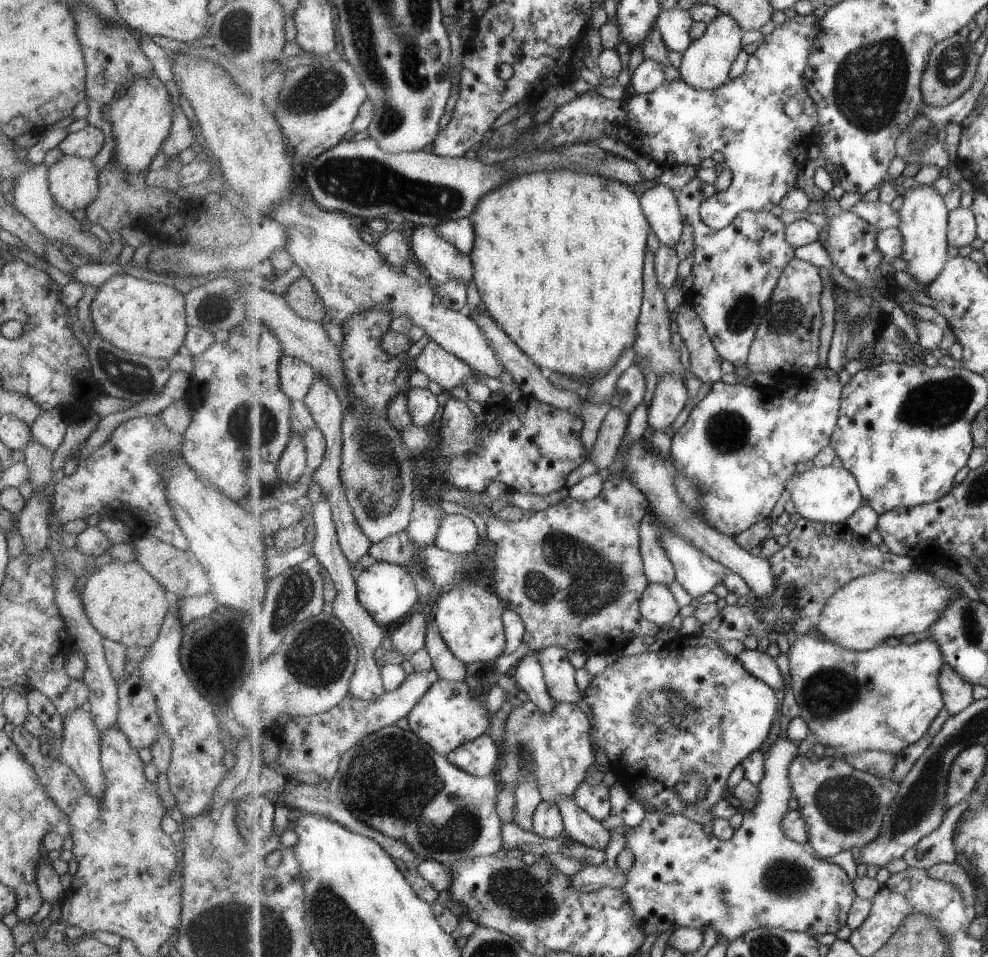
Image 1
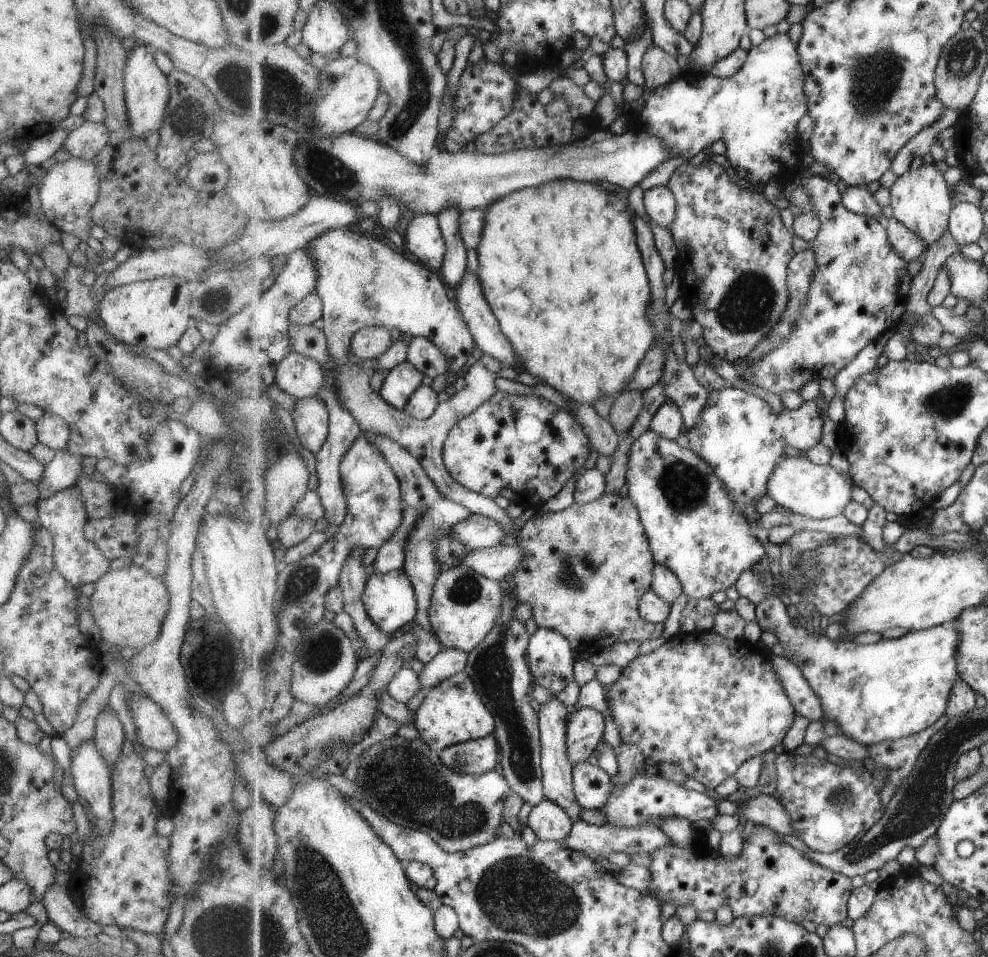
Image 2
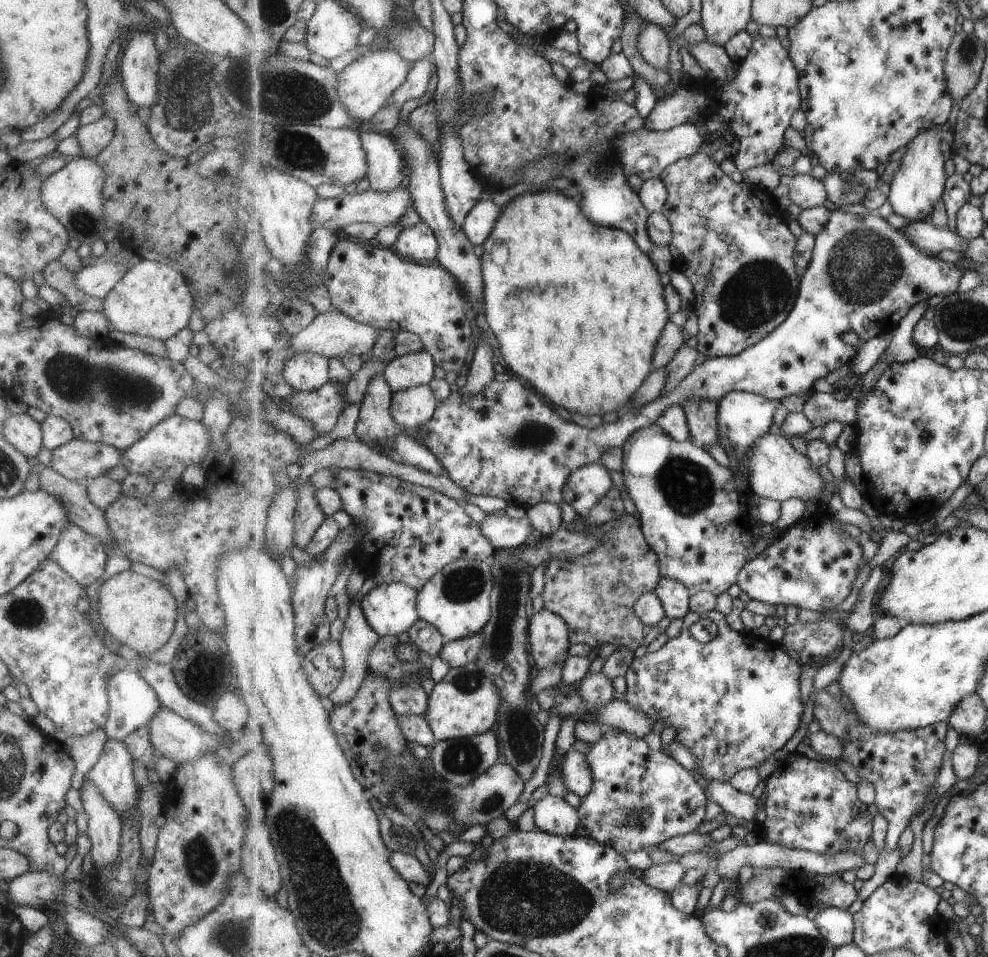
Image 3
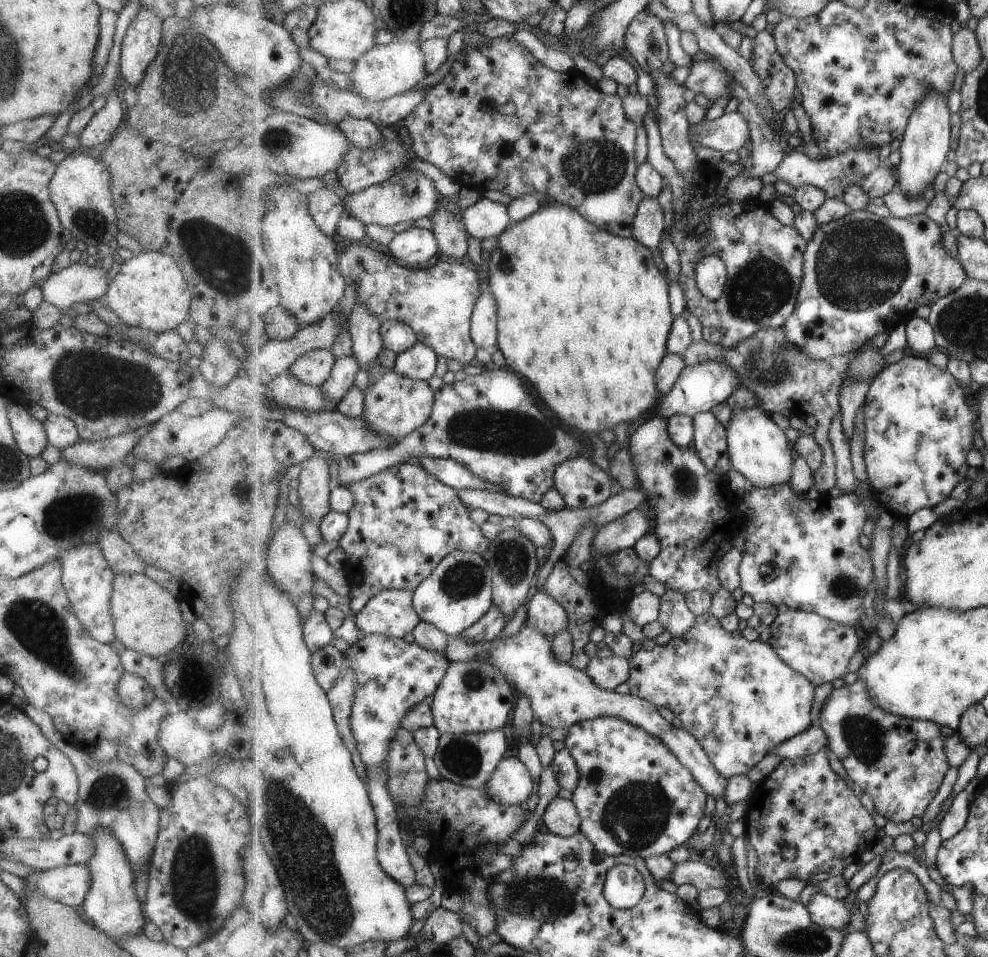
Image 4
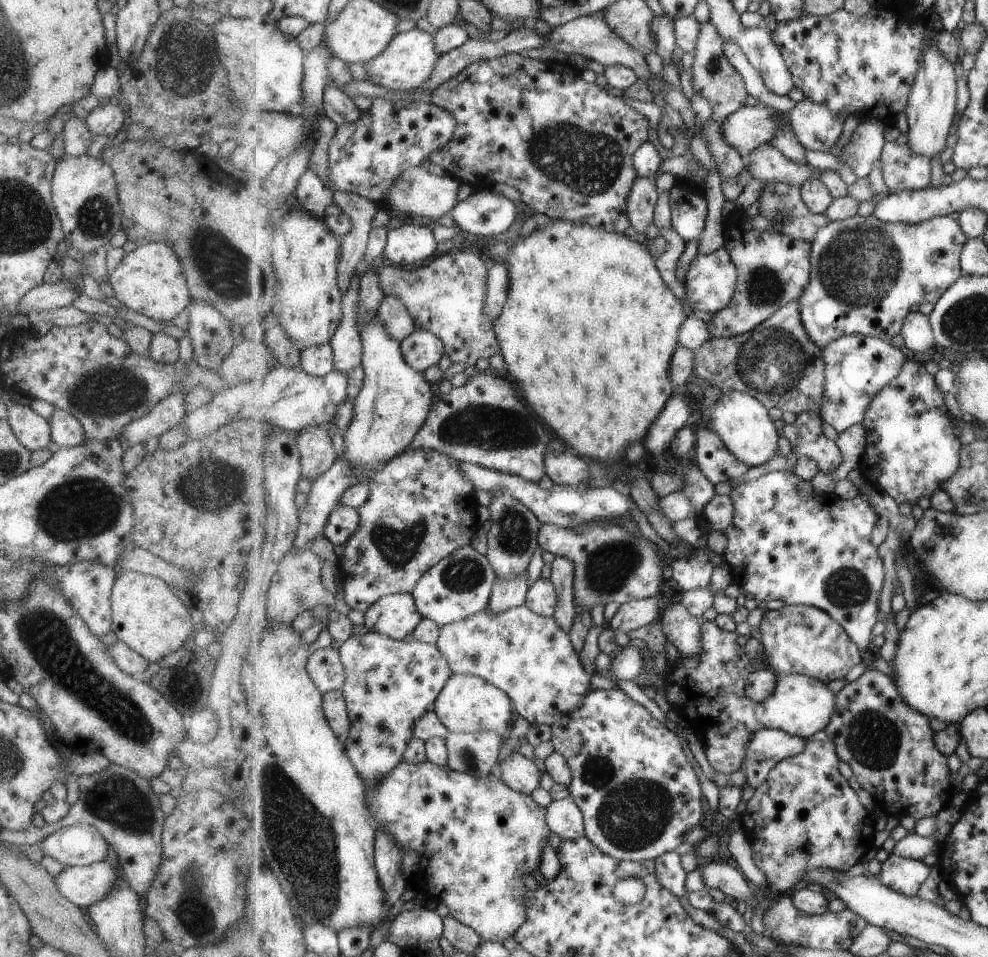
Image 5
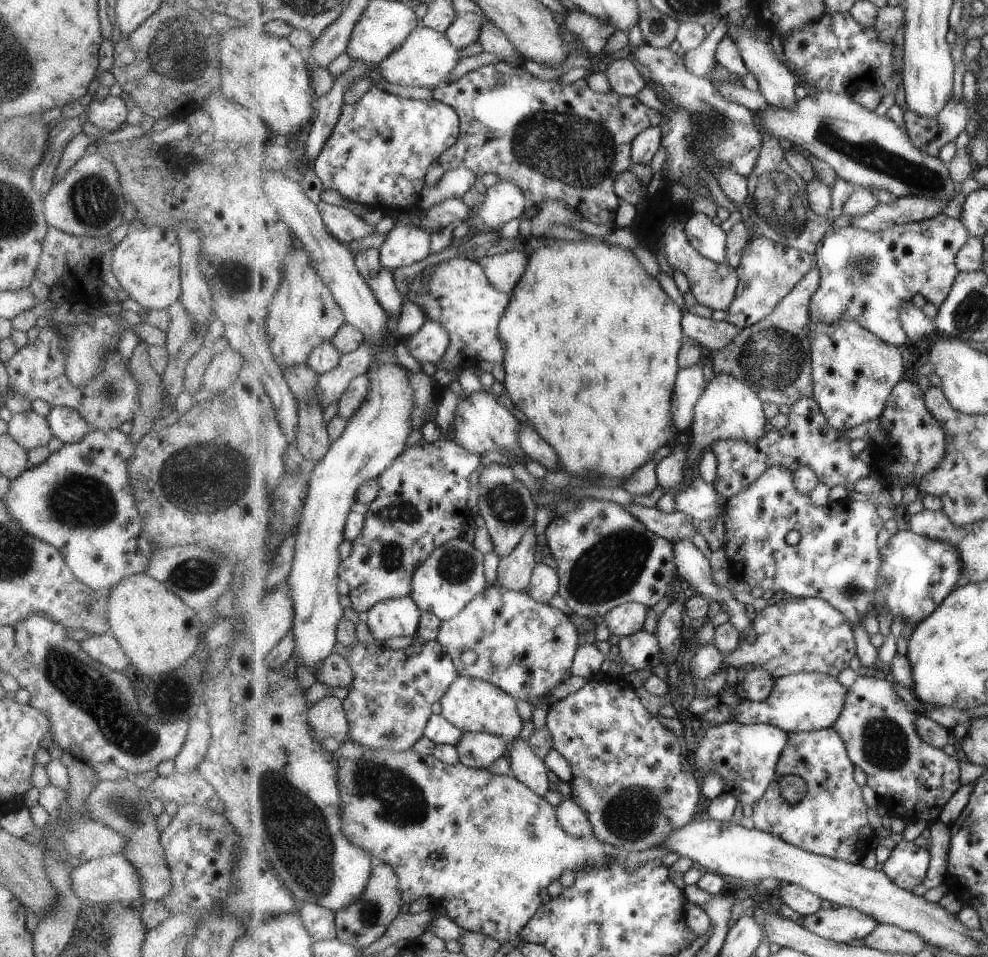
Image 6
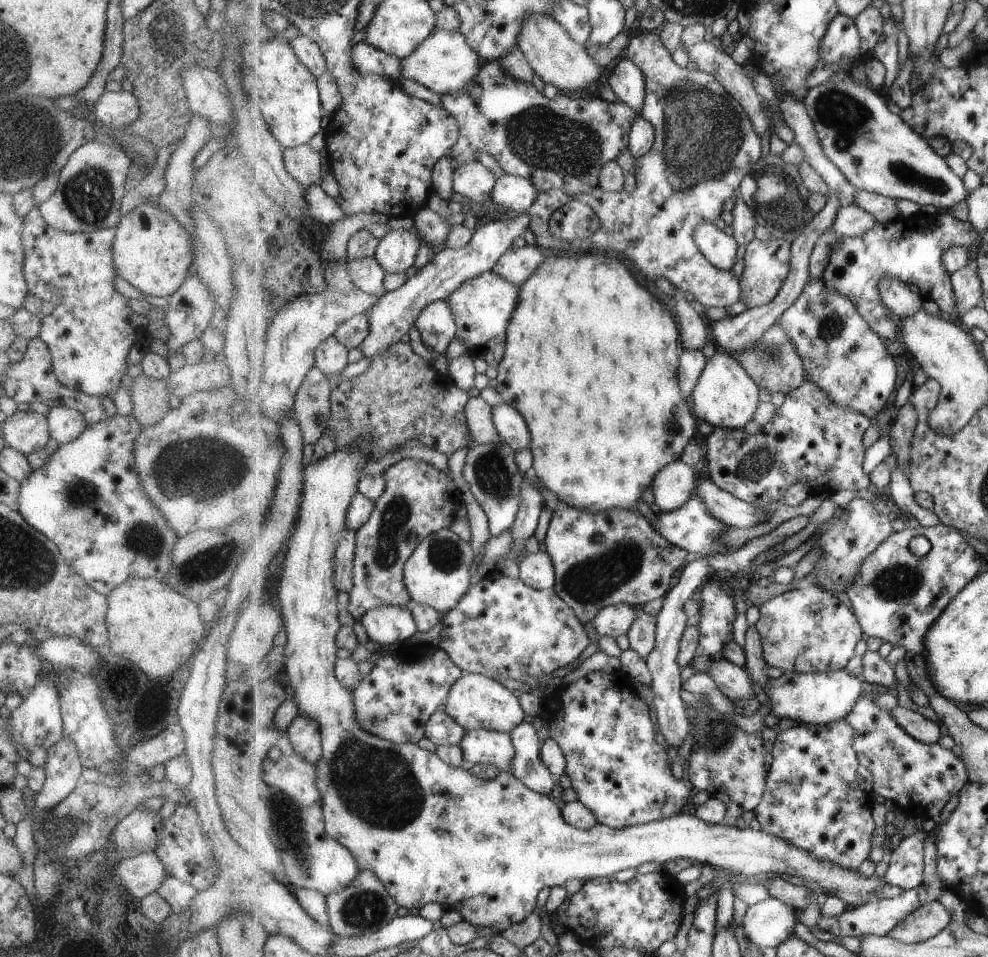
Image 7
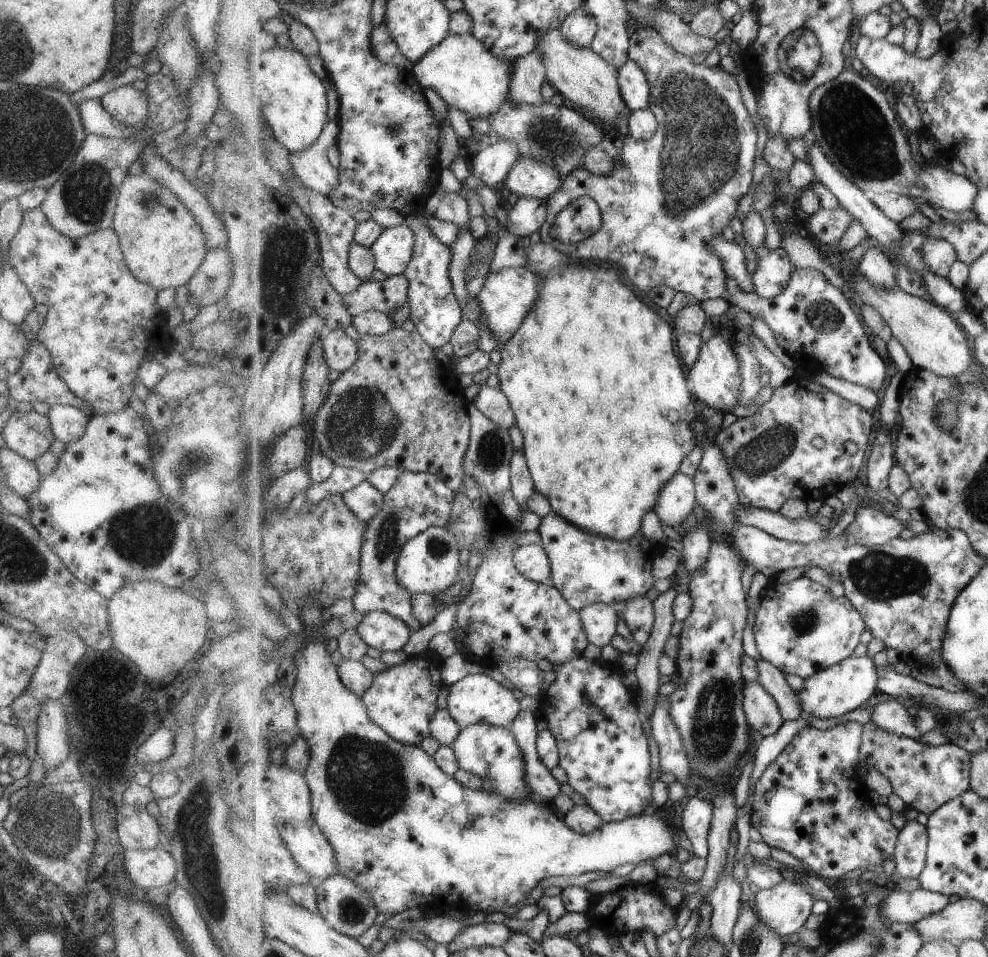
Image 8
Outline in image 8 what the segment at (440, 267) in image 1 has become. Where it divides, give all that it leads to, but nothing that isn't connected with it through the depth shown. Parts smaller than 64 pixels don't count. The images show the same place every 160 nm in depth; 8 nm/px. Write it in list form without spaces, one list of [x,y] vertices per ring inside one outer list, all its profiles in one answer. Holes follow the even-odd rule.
[[[403,222],[387,227],[370,249],[374,252],[377,269],[390,277],[404,274],[413,258],[415,247],[415,232]]]

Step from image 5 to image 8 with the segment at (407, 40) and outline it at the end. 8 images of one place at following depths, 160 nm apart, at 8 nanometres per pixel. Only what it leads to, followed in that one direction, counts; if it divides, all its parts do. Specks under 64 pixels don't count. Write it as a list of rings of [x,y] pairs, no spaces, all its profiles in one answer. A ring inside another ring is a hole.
[[[451,33],[415,63],[413,72],[425,89],[429,87],[436,90],[449,106],[467,116],[479,118],[494,115],[506,102],[513,76],[513,63],[495,56],[473,34]]]

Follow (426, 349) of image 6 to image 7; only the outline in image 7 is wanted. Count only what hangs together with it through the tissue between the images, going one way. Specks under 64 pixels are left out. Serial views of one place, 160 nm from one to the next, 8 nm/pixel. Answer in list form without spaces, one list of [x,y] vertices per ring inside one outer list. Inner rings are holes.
[[[439,299],[433,304],[425,307],[425,310],[419,315],[416,322],[416,328],[421,334],[422,342],[427,349],[431,349],[437,355],[446,354],[451,341],[458,336],[458,324],[455,313],[450,307],[449,300]]]

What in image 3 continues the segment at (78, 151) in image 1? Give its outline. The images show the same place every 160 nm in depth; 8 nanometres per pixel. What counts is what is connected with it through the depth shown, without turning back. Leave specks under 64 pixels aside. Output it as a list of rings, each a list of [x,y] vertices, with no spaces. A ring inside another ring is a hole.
[[[103,115],[99,120],[88,125],[79,125],[74,137],[77,139],[82,156],[93,159],[114,135],[114,122]]]

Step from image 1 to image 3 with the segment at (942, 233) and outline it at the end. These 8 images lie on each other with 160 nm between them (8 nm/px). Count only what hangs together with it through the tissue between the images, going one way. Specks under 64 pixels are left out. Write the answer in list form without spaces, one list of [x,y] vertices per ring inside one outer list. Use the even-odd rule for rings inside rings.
[[[935,127],[921,131],[902,157],[901,168],[891,182],[888,200],[893,212],[911,223],[928,220],[930,214],[934,213],[936,204],[943,198],[948,176],[945,172],[945,156],[939,144],[945,138],[945,133],[939,133]]]

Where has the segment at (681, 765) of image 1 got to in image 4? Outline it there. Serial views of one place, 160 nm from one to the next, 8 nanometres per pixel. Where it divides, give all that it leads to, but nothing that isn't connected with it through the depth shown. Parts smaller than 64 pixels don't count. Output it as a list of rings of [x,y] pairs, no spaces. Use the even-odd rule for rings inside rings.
[[[710,613],[697,617],[692,630],[672,637],[669,643],[652,650],[640,650],[631,659],[630,694],[672,711],[707,752],[717,771],[725,779],[749,772],[771,748],[807,732],[813,726],[811,706],[815,684],[785,664],[768,641],[747,640],[741,631],[729,632]]]

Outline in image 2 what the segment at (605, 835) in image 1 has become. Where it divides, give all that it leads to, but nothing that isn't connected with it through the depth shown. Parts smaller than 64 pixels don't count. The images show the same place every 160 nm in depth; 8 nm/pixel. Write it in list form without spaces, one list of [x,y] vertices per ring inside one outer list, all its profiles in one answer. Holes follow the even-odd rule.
[[[556,697],[544,702],[538,710],[542,732],[542,767],[544,770],[545,799],[560,804],[576,823],[578,820],[581,820],[583,808],[576,797],[576,790],[574,789],[574,768],[568,757],[566,743],[568,714],[570,712],[571,708],[565,706],[565,704],[561,704]]]

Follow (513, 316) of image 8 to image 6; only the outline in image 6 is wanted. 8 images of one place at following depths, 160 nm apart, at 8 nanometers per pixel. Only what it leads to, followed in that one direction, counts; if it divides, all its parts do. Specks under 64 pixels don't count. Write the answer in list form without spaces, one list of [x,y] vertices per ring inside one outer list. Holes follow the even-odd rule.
[[[456,256],[438,263],[434,271],[428,275],[422,270],[412,280],[406,297],[423,311],[424,320],[437,321],[446,326],[447,332],[450,333],[450,346],[443,358],[445,363],[452,363],[457,368],[465,364],[477,367],[483,361],[504,364],[506,348],[502,343],[498,326],[511,302],[511,295],[502,293],[494,287],[479,262]]]

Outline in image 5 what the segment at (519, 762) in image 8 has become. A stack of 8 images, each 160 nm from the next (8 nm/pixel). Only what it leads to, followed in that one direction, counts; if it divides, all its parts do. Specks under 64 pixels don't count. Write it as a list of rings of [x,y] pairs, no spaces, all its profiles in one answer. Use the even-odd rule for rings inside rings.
[[[451,731],[445,739],[449,753],[448,766],[457,772],[489,776],[498,771],[504,739],[497,731]]]

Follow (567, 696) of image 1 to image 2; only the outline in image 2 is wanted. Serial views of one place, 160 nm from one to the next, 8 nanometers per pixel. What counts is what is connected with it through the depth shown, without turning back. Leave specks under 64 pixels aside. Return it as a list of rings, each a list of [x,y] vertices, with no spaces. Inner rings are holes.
[[[537,628],[530,638],[528,663],[535,683],[554,694],[574,681],[575,653],[569,639],[553,629]]]

